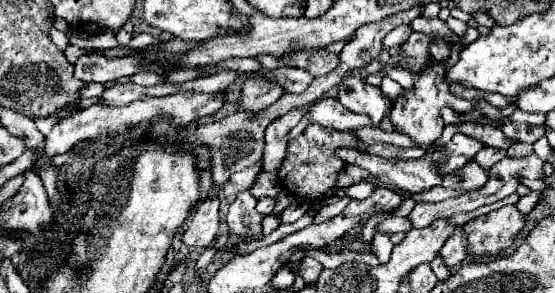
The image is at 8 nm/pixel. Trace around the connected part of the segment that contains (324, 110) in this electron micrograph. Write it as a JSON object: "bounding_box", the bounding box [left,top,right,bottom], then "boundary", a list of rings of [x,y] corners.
{"bounding_box":[309,97,379,131],"boundary":[[[325,97],[323,101],[313,103],[309,107],[309,113],[311,113],[311,123],[319,123],[323,127],[337,129],[337,131],[357,131],[363,127],[379,127],[379,125],[373,125],[367,115],[349,113],[349,109],[341,109],[341,105],[333,101],[333,97]]]}

